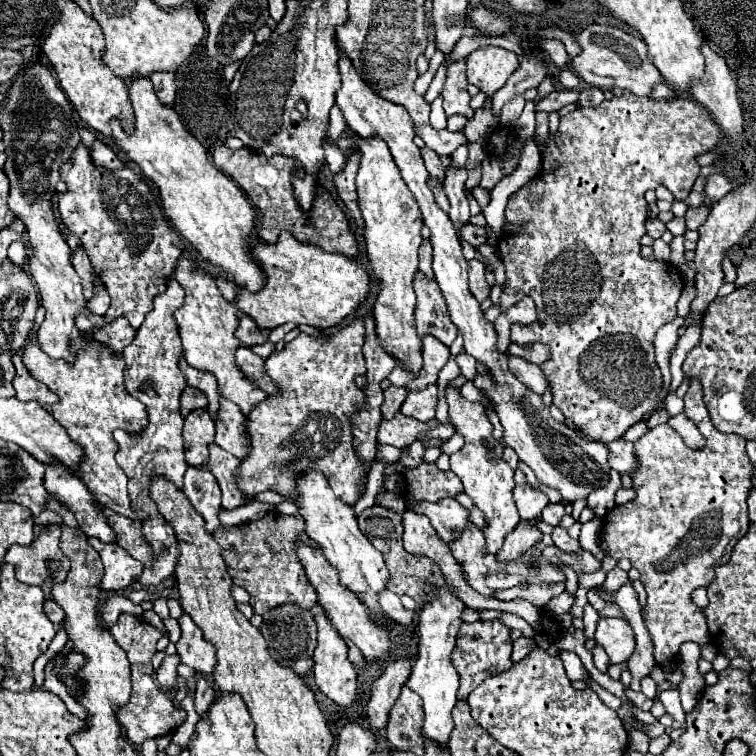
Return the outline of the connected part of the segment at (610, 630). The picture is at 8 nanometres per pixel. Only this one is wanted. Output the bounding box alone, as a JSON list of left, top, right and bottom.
[596,619,634,665]

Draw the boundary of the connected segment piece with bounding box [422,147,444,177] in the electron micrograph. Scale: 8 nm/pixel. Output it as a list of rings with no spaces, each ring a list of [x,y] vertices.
[[[424,147],[422,149],[422,159],[424,159],[424,163],[426,163],[426,169],[428,169],[428,173],[430,175],[444,175],[444,171],[442,171],[442,167],[440,167],[440,157],[432,151],[432,149],[428,149],[428,147]]]

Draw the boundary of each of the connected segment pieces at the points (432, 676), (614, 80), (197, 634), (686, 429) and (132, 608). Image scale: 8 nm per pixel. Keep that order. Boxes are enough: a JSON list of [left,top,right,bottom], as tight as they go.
[[406,587,464,747],[570,25,664,97],[176,613,216,677],[668,413,704,449],[100,595,144,629]]

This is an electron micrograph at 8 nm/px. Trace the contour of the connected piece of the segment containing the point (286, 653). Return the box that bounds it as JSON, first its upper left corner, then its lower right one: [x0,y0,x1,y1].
[262,603,316,675]

